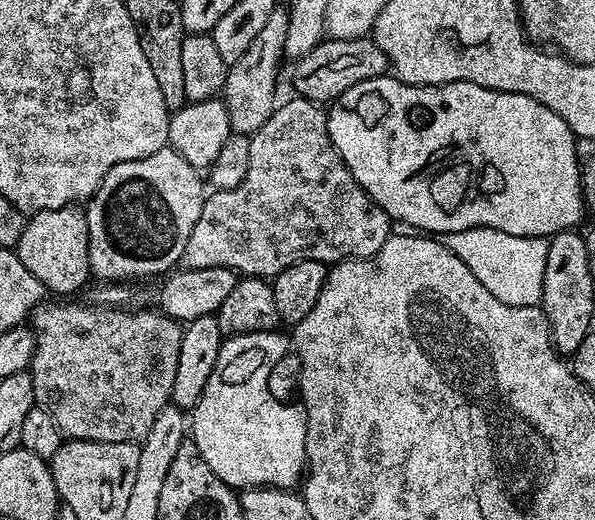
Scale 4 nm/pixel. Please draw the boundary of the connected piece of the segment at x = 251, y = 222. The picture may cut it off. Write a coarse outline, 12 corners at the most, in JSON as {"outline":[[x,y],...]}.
{"outline":[[284,100],[182,268],[369,259],[389,214],[326,108]]}

